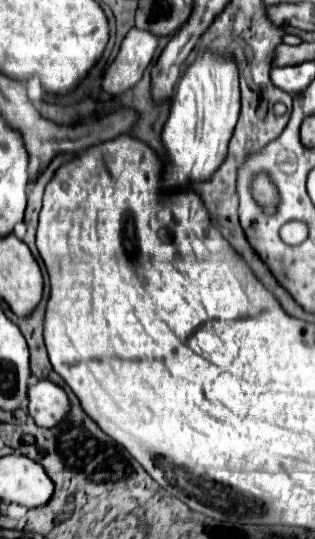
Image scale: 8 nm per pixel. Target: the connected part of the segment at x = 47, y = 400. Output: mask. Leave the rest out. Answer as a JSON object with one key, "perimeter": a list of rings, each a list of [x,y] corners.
{"perimeter":[[[37,380],[35,384],[31,384],[27,400],[29,400],[31,418],[35,420],[37,426],[43,428],[57,426],[69,412],[67,394],[51,380]]]}

